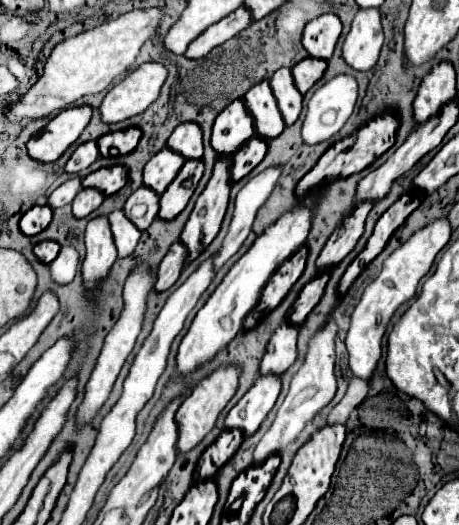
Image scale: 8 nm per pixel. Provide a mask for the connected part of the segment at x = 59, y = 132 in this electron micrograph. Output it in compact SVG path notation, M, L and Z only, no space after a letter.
M91 106L67 108L55 116L43 132L27 142L27 152L37 162L55 162L81 136L91 120Z

